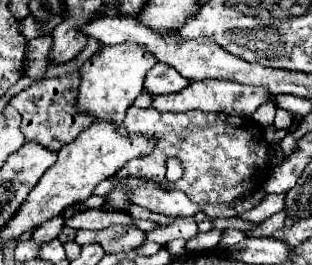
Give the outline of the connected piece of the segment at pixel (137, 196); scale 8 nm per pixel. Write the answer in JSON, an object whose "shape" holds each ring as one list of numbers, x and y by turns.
{"shape":[[127,179,127,183,131,187,131,201,155,213,191,217,199,211,199,207,195,207,195,203,191,203,181,191,163,191,155,183,139,179]]}

